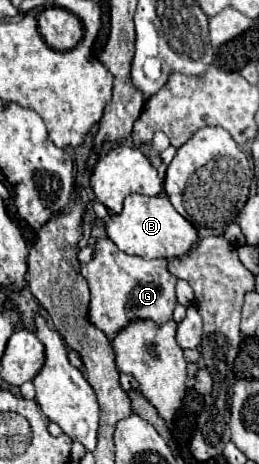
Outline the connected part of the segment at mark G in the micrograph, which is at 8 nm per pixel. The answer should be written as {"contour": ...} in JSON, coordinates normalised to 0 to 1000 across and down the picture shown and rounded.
{"contour":[[[382,511],[367,519],[367,550],[336,571],[313,571],[313,588],[351,627],[336,688],[421,731],[444,731],[467,709],[529,688],[583,688],[598,700],[637,700],[668,688],[683,597],[653,588],[645,558],[568,563],[514,554],[459,541],[421,511]]]}

